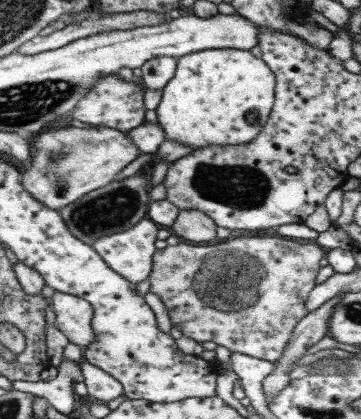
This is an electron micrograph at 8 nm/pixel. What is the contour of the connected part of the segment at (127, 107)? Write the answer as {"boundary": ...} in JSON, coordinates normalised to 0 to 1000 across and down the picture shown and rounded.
{"boundary":[[[327,174],[294,181],[269,193],[263,208],[230,229],[230,236],[199,260],[199,279],[244,298],[291,301],[330,313],[357,313],[396,296],[402,286],[402,215],[391,193],[341,196]]]}

